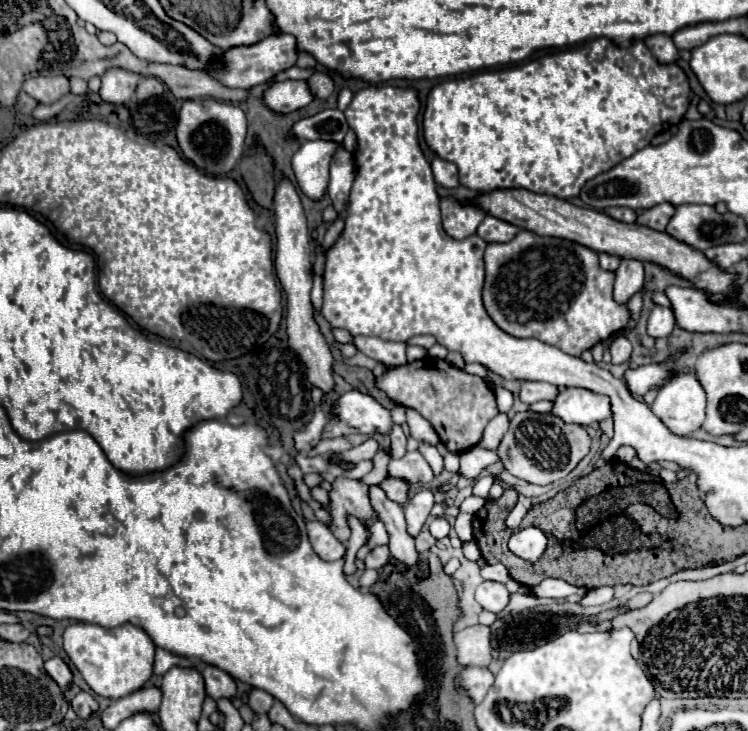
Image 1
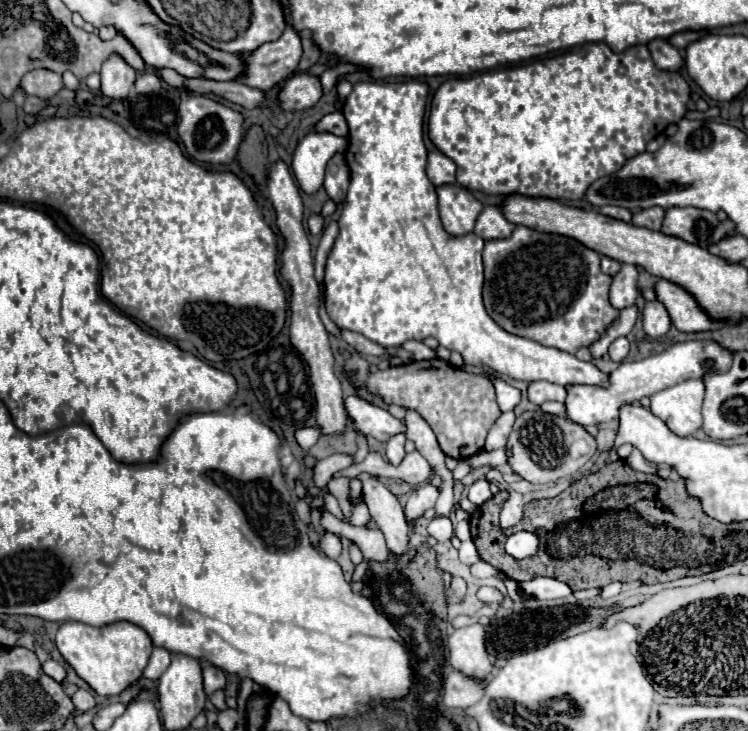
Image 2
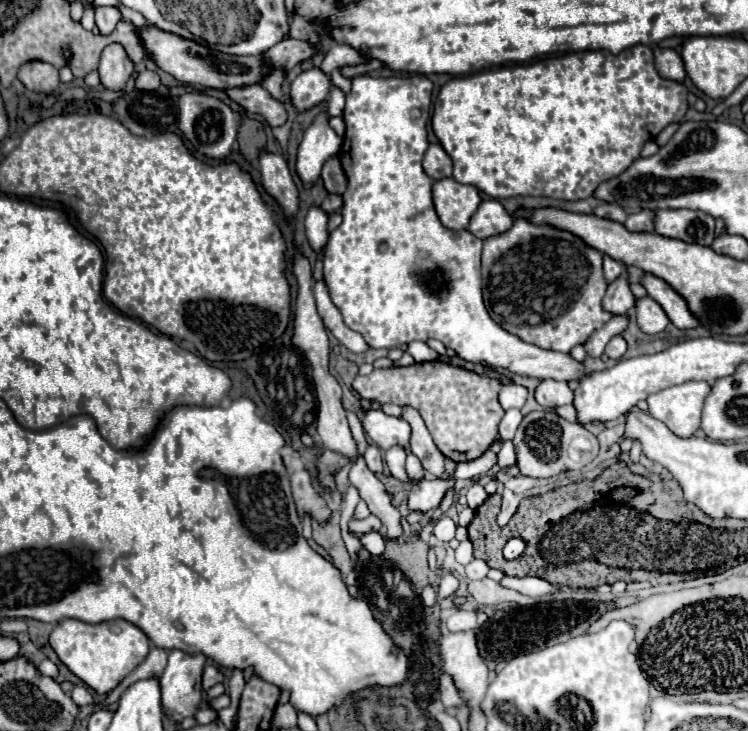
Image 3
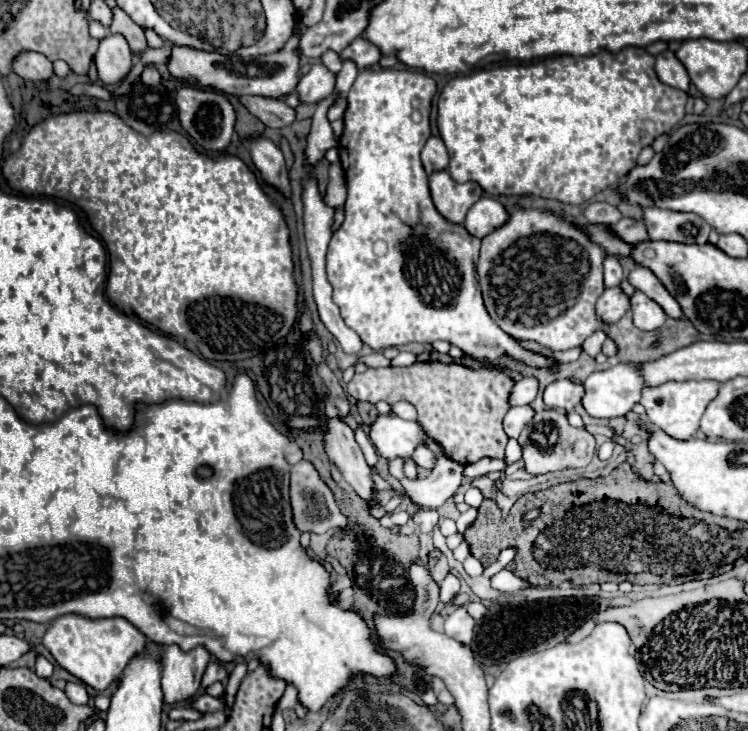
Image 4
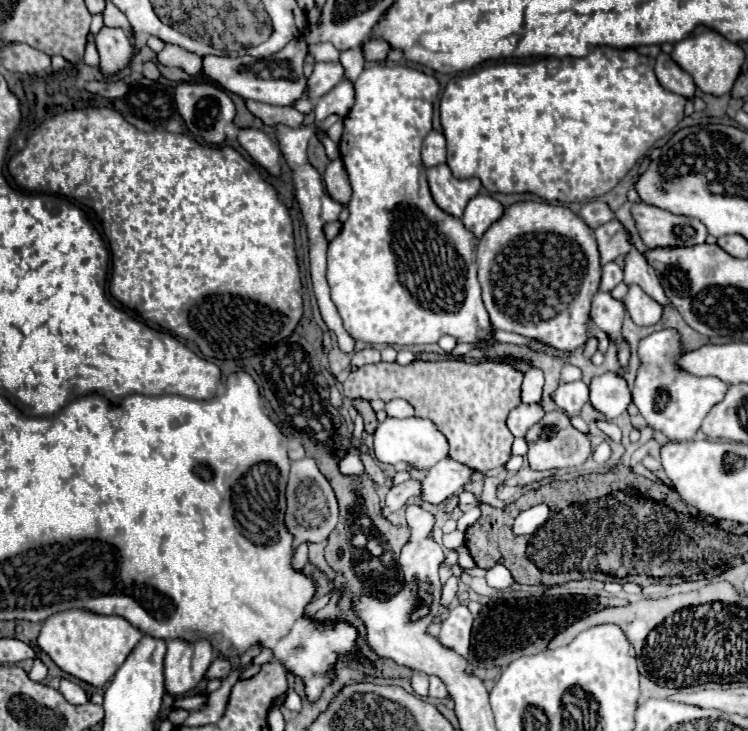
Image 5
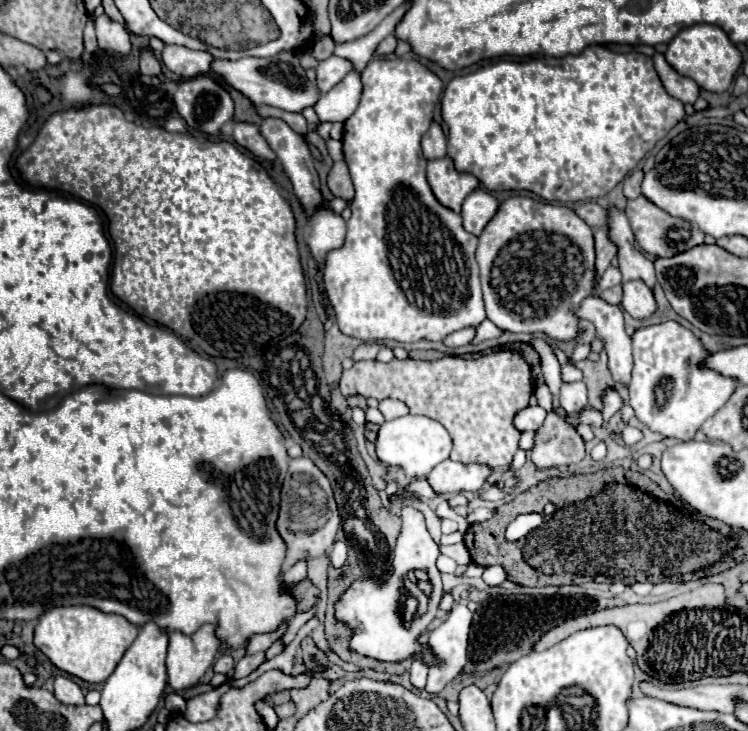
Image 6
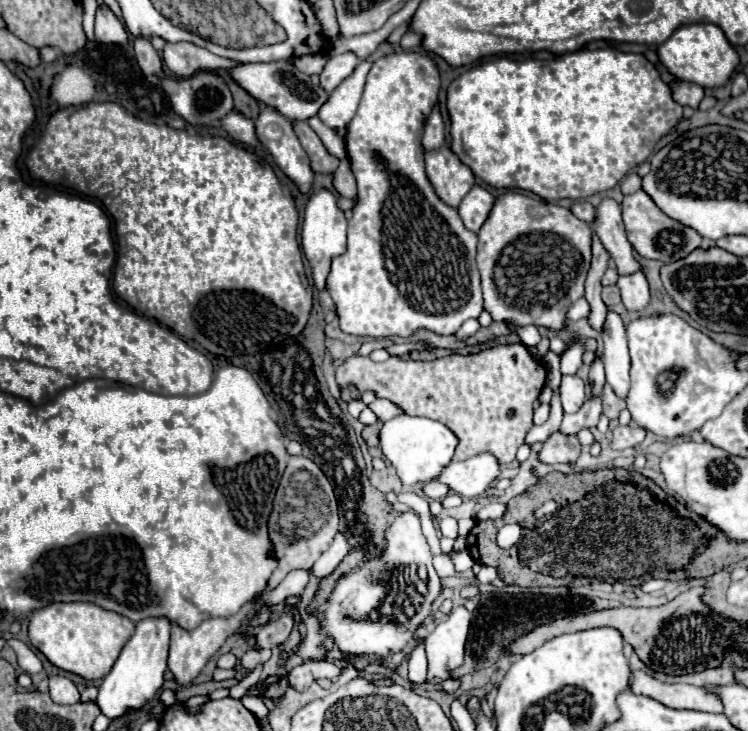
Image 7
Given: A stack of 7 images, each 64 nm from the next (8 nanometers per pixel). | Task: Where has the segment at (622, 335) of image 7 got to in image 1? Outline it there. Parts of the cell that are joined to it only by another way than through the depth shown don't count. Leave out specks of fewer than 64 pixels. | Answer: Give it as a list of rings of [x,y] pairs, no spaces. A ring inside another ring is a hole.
[[[624,258],[616,270],[616,284],[614,284],[616,300],[628,302],[632,294],[638,292],[642,286],[644,286],[644,262]]]

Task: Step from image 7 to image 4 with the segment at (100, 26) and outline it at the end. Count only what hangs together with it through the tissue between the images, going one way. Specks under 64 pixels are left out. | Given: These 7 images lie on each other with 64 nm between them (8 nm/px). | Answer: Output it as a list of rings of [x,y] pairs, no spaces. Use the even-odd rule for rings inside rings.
[[[106,36],[96,54],[96,68],[104,84],[118,84],[132,68],[132,54],[122,36]]]

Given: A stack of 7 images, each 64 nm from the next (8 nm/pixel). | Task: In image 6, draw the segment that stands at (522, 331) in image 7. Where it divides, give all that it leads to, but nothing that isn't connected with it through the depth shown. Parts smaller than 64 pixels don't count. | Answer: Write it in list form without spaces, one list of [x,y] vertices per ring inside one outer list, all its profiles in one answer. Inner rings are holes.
[[[534,340],[532,346],[536,346],[540,358],[542,358],[542,372],[544,372],[544,380],[550,388],[550,392],[554,394],[554,404],[558,404],[558,390],[562,386],[560,382],[560,364],[558,358],[554,356],[554,352],[550,350],[550,346],[544,340]]]

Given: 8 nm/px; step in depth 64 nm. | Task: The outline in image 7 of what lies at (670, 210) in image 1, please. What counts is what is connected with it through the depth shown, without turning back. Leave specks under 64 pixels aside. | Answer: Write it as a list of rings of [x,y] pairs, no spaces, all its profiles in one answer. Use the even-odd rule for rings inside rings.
[[[506,192],[494,202],[488,220],[478,232],[476,262],[482,276],[484,308],[494,322],[518,328],[532,324],[552,332],[564,330],[568,326],[566,298],[570,302],[582,298],[586,282],[584,298],[592,304],[588,322],[596,330],[602,330],[606,304],[600,298],[600,280],[608,268],[608,260],[610,254],[600,244],[600,238],[594,236],[592,240],[592,228],[578,220],[568,208],[516,192]]]

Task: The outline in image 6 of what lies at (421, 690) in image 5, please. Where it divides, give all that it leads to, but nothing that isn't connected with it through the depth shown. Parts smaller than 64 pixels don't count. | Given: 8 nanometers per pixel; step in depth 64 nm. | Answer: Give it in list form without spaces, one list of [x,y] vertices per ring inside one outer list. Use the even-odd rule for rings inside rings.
[[[414,660],[414,664],[410,666],[410,682],[412,682],[412,686],[418,688],[418,690],[424,690],[426,676],[428,676],[428,668],[424,664],[420,664],[418,660]]]

